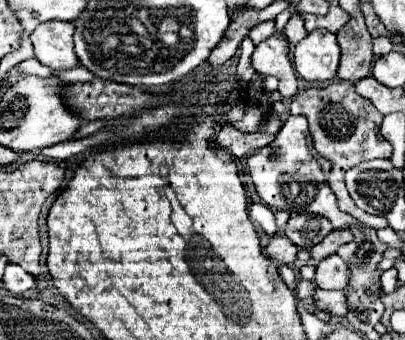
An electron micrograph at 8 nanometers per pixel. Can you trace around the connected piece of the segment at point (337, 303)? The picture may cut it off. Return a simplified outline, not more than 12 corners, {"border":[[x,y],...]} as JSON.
{"border":[[317,290],[315,302],[329,314],[345,318],[349,306],[343,290]]}

